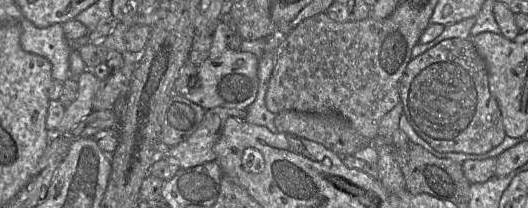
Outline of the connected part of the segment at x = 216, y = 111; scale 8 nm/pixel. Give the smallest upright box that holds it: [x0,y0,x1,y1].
[158,107,246,169]

